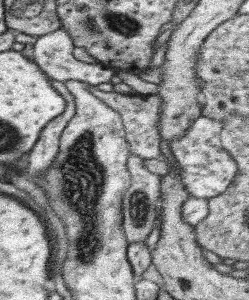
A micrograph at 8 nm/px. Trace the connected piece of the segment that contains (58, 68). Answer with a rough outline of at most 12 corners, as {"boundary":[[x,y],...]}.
{"boundary":[[66,29],[39,36],[35,63],[53,80],[96,86],[114,69],[76,60]]}

